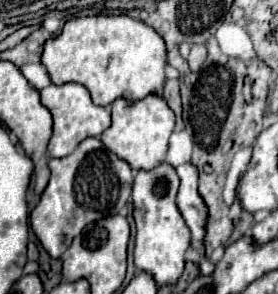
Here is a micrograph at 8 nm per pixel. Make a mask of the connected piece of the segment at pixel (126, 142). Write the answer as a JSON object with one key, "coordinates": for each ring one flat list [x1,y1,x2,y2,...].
{"coordinates":[[148,95,140,101,116,99,112,103,112,125,102,133,102,143,108,151,124,159,134,171,150,171,158,163,164,163,168,151,168,139,174,131,174,113,166,101,158,95]]}

